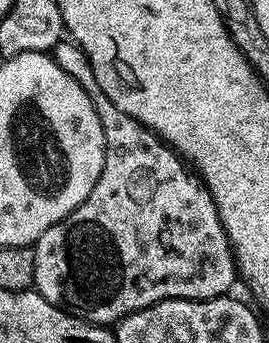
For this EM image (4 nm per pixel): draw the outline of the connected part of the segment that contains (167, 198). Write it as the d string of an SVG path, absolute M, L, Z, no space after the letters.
M62 39L51 50L51 56L53 62L59 67L63 67L63 71L67 71L67 75L71 75L71 79L75 79L75 83L79 83L79 87L83 87L83 91L87 91L87 95L92 99L95 111L99 115L99 123L103 127L105 162L103 163L103 171L99 175L91 195L87 195L85 202L75 211L71 211L71 215L67 215L59 223L55 223L55 227L47 227L47 231L43 231L43 235L39 235L36 245L32 246L35 255L35 279L33 284L36 292L41 293L43 299L47 299L52 305L57 305L60 309L64 309L66 313L70 313L72 317L80 317L81 320L87 321L91 325L100 325L102 327L116 326L117 322L124 319L129 313L146 309L167 299L206 301L212 297L226 296L232 290L229 288L232 287L233 280L235 282L238 280L237 263L233 255L233 246L230 245L223 223L219 219L217 205L213 201L213 196L209 193L209 188L206 187L204 181L186 164L180 153L175 152L160 137L155 136L148 127L140 125L135 119L131 119L131 115L127 115L127 111L119 111L119 107L115 107L115 103L111 103L111 99L107 99L107 95L103 95L103 87L99 87L99 83L95 79L95 71L91 71L91 63L76 40Z

